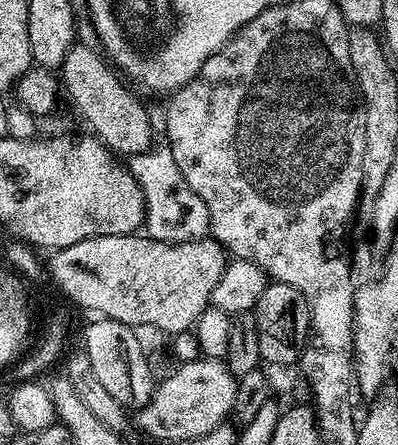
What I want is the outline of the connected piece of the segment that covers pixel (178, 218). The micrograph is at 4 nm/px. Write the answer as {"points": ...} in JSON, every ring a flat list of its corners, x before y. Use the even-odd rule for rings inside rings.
{"points":[[156,145,146,152,133,154,128,161,131,173,135,181,142,187,144,199,144,231,153,241,166,242,168,244,180,244,182,242,200,241,209,236,211,232,211,221,209,212,206,210,206,203,195,194,186,179,182,176,182,171,178,168,178,163,174,160,173,152,166,145]]}

